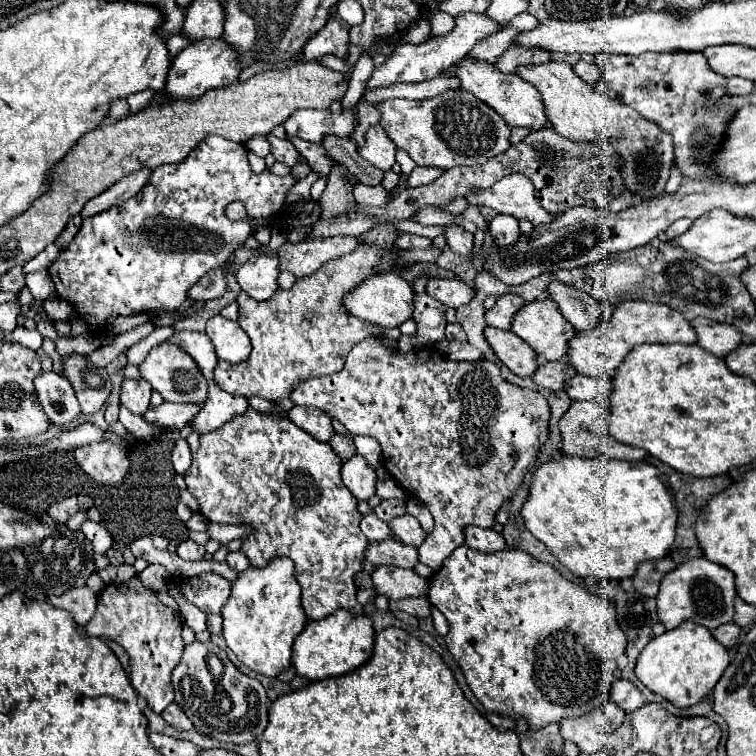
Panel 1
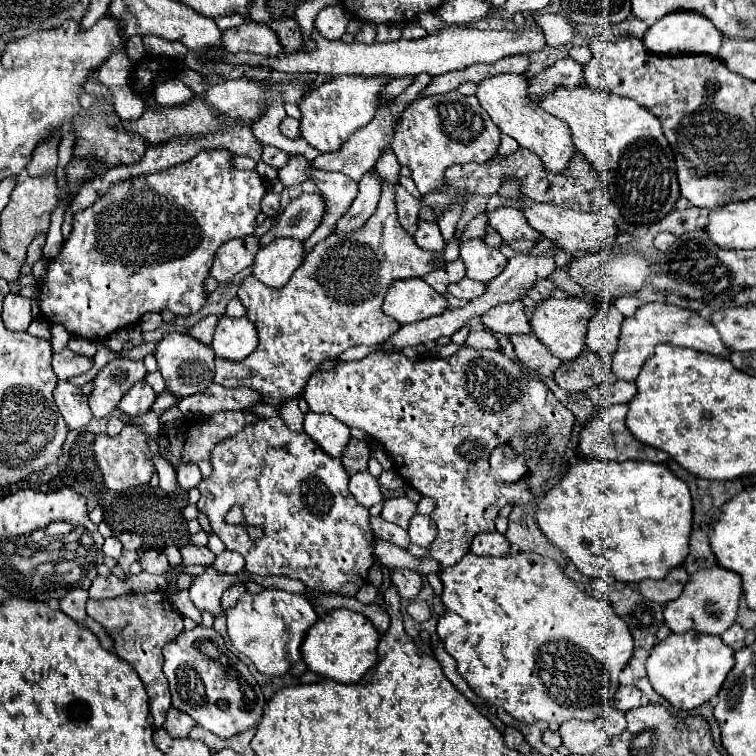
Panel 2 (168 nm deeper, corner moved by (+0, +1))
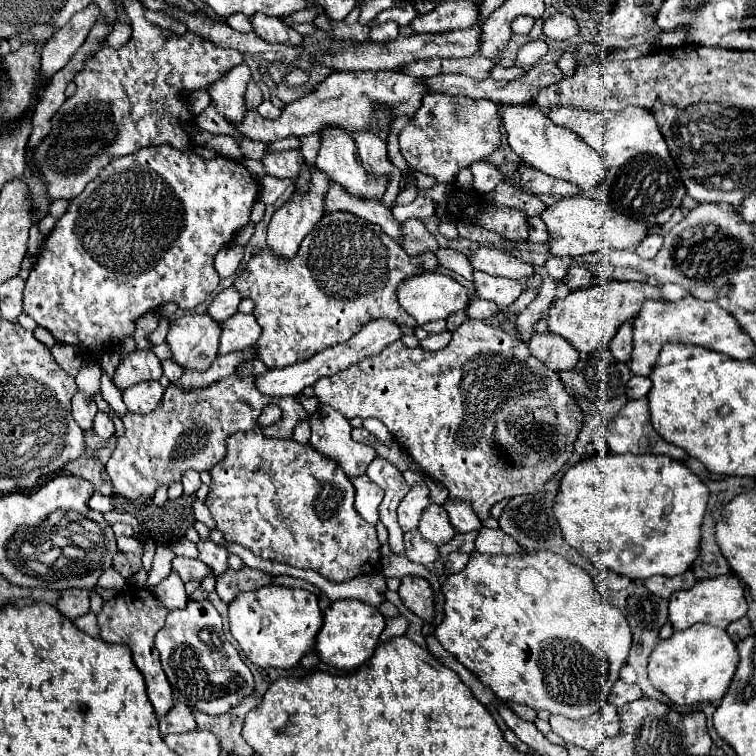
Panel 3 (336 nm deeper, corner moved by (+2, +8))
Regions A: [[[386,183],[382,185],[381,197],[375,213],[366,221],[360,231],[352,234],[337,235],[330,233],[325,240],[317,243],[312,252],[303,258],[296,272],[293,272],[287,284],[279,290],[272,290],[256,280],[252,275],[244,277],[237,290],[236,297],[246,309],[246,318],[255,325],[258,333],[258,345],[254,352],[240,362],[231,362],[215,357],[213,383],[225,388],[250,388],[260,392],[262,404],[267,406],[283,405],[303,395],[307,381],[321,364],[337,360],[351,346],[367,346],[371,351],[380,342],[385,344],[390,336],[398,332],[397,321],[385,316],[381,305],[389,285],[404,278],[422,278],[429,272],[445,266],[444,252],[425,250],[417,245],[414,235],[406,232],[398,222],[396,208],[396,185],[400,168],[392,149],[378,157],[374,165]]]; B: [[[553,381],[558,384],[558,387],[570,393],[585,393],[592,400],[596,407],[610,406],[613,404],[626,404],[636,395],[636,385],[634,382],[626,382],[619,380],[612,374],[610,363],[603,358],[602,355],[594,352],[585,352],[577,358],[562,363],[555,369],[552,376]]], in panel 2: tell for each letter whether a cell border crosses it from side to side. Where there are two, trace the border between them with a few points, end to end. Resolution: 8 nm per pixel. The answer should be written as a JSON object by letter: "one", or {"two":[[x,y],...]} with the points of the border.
{"A":"one","B":{"two":[[617,378],[613,383],[593,386],[584,392]]}}

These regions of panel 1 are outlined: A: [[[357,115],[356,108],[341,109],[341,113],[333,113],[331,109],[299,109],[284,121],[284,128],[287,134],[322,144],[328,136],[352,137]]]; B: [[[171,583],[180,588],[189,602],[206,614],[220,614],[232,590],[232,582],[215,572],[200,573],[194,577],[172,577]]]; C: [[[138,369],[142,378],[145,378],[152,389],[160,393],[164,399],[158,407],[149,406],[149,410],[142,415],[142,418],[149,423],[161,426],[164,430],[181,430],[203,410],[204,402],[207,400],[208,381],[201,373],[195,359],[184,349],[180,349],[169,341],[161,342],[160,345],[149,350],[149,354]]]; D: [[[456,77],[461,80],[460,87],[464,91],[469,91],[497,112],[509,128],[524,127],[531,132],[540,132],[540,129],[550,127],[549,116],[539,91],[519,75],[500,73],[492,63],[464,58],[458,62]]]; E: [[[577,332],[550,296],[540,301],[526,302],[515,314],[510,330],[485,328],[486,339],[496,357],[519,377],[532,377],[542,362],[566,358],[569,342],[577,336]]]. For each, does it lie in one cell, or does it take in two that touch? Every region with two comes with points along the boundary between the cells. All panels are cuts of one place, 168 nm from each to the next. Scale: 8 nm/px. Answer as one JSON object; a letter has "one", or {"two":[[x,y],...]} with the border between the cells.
{"A":"one","B":"one","C":{"two":[[164,400],[172,402],[203,402]]},"D":"one","E":{"two":[[509,330],[520,336],[536,352],[537,358],[541,362]]}}

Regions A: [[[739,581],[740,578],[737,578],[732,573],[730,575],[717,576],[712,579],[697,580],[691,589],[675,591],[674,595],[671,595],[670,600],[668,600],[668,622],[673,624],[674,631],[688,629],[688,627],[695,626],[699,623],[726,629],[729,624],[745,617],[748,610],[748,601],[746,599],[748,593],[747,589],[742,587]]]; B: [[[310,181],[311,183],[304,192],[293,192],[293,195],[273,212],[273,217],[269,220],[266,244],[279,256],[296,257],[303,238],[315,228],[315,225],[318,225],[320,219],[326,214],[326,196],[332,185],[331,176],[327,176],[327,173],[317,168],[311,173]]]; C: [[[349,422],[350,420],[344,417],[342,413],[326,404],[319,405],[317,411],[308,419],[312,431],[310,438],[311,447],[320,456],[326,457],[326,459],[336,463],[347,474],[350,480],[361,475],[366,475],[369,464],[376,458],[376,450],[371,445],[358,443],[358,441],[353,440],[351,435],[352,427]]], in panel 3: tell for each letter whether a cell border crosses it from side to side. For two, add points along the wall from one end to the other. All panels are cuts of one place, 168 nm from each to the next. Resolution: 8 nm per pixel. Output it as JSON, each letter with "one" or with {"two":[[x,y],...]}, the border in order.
{"A":"one","B":"one","C":"one"}

